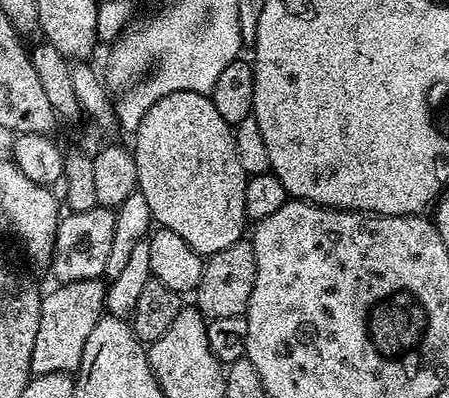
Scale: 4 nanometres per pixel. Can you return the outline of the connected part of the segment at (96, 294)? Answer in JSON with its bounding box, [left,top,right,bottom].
[30,278,106,375]

